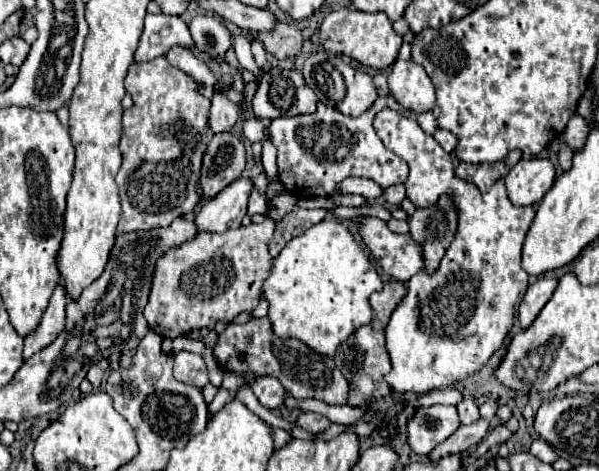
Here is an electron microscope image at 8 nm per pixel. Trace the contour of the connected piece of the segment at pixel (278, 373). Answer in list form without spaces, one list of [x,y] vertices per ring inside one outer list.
[[[268,317],[252,319],[244,325],[230,323],[214,345],[214,357],[224,371],[254,373],[256,377],[272,375],[282,381],[294,399],[320,399],[328,405],[344,405],[348,401],[348,381],[334,365],[332,357],[320,355],[298,339],[280,339],[270,325]]]

